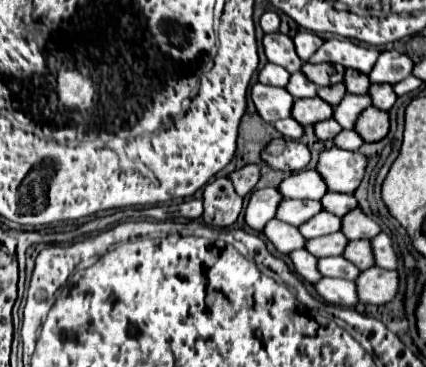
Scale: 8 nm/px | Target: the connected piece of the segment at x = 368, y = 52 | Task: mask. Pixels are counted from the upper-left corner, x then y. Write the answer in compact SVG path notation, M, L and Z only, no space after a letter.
M330 39L310 57L310 63L330 61L340 63L344 67L352 67L360 73L370 73L374 61L378 61L378 55L380 51L376 47L364 47L348 39Z

